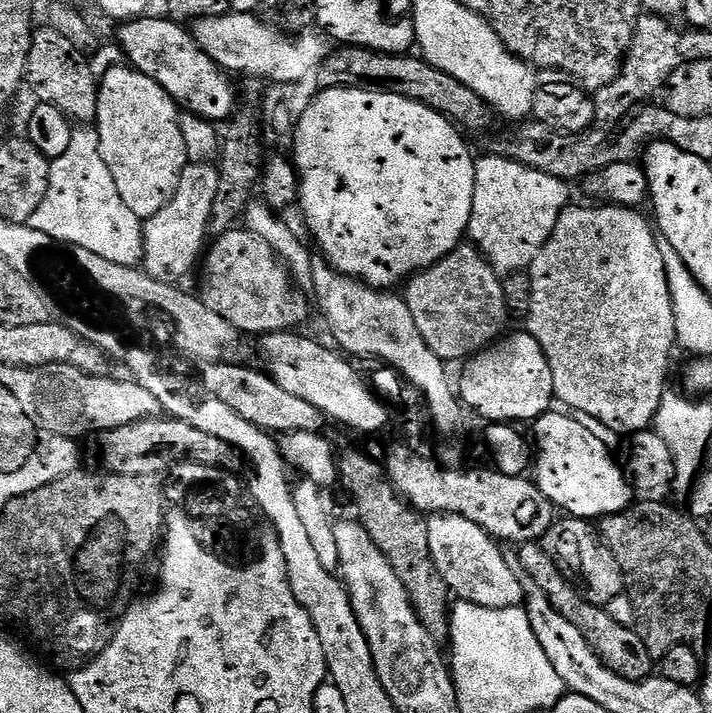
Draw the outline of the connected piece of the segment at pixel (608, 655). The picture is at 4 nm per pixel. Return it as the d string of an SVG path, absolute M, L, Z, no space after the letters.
M543 543L521 544L518 552L520 552L520 562L533 579L535 587L541 588L550 598L550 602L556 607L558 614L562 614L566 618L566 622L574 622L574 626L578 626L578 630L582 630L582 638L586 638L586 642L590 642L590 646L606 667L614 670L619 676L631 680L646 680L653 675L654 657L646 650L635 627L627 628L614 622L614 618L610 618L607 607L591 604L584 597L583 592L564 577L562 570L558 570L558 566L552 561L552 555L544 549Z

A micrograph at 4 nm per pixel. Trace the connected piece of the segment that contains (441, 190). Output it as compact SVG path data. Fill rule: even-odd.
M326 88L317 91L317 96L308 104L304 113L299 113L298 123L294 129L296 140L295 167L299 175L298 208L304 211L308 219L308 228L321 248L323 259L342 274L353 276L372 288L381 290L395 289L401 282L407 281L413 274L424 268L436 264L445 256L455 250L465 239L470 222L470 214L474 206L474 178L476 177L476 160L463 140L461 129L453 124L448 117L430 110L416 100L402 98L393 92L367 92L357 88Z

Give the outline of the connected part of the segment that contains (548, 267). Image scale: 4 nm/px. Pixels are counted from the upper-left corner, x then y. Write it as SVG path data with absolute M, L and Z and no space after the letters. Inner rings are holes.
M569 206L558 218L558 226L554 226L554 234L550 234L546 246L542 246L538 258L534 258L530 269L532 301L526 317L526 323L528 323L526 331L536 339L538 346L542 346L542 350L546 354L546 362L550 362L550 374L554 378L554 397L559 403L561 400L565 404L561 404L565 409L590 414L590 418L598 418L598 422L602 422L602 426L610 426L610 430L621 434L631 434L645 431L655 421L658 406L669 387L668 363L672 360L672 348L677 347L674 310L670 298L670 286L666 282L666 270L662 262L658 236L653 225L649 221L648 225L632 208L603 207L575 208L575 206Z

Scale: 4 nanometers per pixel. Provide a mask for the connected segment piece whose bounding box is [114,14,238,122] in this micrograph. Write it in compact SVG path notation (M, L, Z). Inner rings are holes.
M152 15L138 16L117 27L118 34L114 38L125 59L131 67L158 82L172 100L191 115L213 122L227 121L235 111L236 100L238 102L227 73L202 51L185 25L163 15Z

